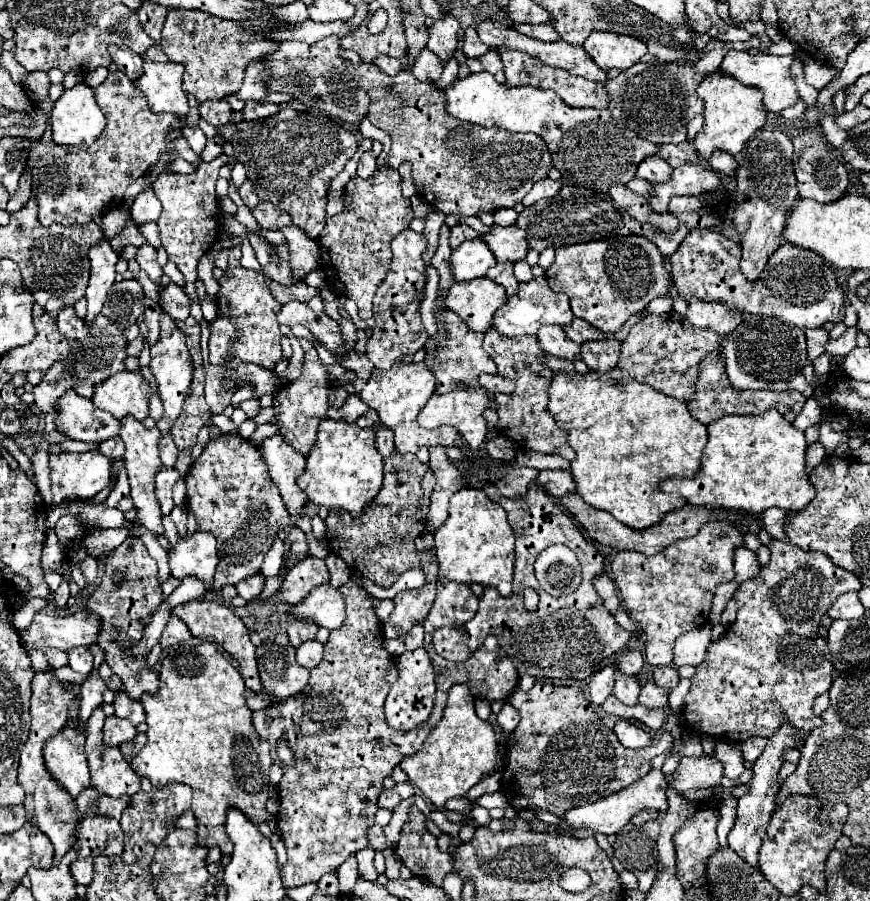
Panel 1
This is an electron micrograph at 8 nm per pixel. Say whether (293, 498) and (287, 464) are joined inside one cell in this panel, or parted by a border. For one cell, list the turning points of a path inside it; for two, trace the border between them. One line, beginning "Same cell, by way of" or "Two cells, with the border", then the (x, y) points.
Same cell, by way of (284, 481)

